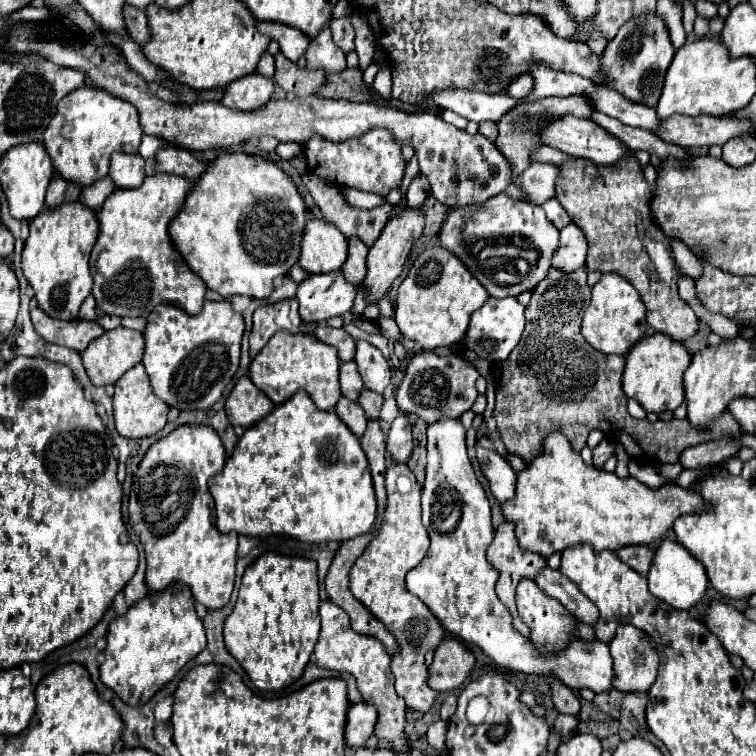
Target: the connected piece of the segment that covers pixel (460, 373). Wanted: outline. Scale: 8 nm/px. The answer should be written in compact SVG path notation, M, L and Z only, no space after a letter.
M427 350L419 352L409 362L405 378L397 390L397 406L401 412L415 414L427 424L433 424L439 418L459 418L473 406L477 398L475 388L477 378L479 378L477 368L459 356L439 358L437 354Z

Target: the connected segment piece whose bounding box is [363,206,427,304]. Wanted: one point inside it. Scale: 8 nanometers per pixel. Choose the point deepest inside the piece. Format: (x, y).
(385, 260)

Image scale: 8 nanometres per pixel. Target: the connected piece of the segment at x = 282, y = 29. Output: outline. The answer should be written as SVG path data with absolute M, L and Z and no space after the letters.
M259 22L257 26L259 26L261 34L267 34L281 46L281 52L291 62L297 62L299 58L305 56L309 38L303 36L303 32L299 32L297 28L291 28L287 24L279 24L279 22Z

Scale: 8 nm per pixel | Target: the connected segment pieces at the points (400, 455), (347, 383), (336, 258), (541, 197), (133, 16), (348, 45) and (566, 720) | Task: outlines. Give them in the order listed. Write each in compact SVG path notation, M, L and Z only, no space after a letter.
M399 414L391 424L391 430L387 434L387 452L397 464L407 464L413 454L411 424L405 414Z
M355 360L351 362L341 362L341 370L339 370L339 382L341 382L341 394L353 402L357 402L361 390L363 390L363 380L357 372L357 364Z
M311 218L301 242L299 266L311 274L327 274L343 268L347 260L347 238L335 224Z
M533 162L521 174L521 188L531 204L543 204L555 196L555 180L559 180L559 168L555 164Z
M125 6L125 22L127 22L127 30L131 34L131 38L143 46L147 44L147 40L151 40L151 30L147 24L147 16L143 10L133 8L133 6Z
M345 16L345 18L337 18L337 20L331 20L329 22L329 28L331 28L331 34L333 34L333 42L347 54L351 52L355 46L353 46L353 26L351 26L351 20Z
M559 714L557 720L555 720L555 730L563 736L563 738L569 738L577 732L579 728L579 718L577 716L563 716Z

